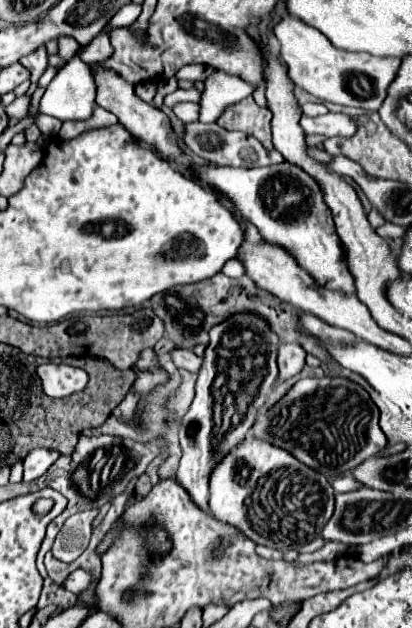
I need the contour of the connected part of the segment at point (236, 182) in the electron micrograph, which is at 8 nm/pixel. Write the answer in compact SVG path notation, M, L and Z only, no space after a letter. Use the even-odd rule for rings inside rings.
M288 161L254 169L220 167L210 163L206 167L196 167L196 175L204 183L220 189L226 197L230 197L240 213L258 227L260 235L268 243L286 249L300 267L306 267L306 271L314 275L318 285L330 287L330 291L342 291L344 295L356 295L354 277L348 271L330 209L326 207L322 189L318 187L318 181L312 179L312 175L304 173L298 165Z

